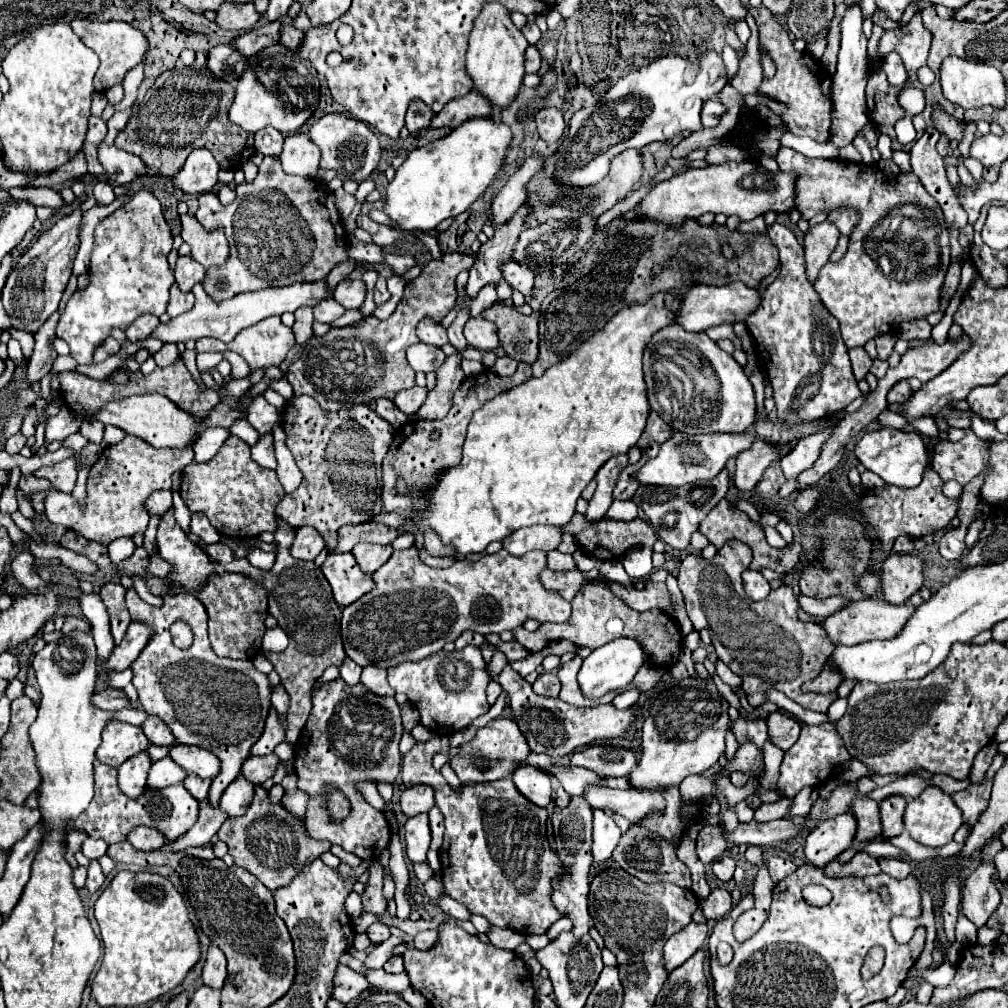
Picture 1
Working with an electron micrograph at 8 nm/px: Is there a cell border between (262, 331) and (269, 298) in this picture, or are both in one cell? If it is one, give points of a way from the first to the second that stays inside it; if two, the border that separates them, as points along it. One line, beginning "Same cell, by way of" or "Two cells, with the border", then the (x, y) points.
Two cells, with the border (197, 341), (203, 337), (211, 337), (224, 343), (231, 343), (241, 330), (249, 328), (265, 318), (276, 315), (281, 316)

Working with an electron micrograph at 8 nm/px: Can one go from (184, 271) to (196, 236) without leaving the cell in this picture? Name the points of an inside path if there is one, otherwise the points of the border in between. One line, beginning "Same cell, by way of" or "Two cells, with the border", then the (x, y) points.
Two cells, with the border (190, 255), (193, 260), (196, 260), (197, 262), (199, 262), (199, 264), (202, 264), (206, 269)

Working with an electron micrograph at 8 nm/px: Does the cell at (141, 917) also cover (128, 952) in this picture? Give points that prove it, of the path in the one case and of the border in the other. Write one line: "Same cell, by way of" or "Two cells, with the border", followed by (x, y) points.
Same cell, by way of (132, 935)

